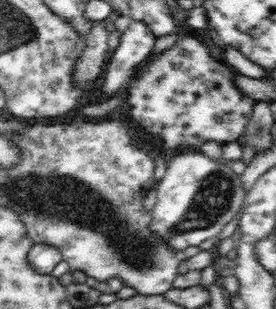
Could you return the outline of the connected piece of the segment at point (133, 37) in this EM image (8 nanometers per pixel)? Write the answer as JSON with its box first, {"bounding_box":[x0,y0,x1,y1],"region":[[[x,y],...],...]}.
{"bounding_box":[103,21,155,97],"region":[[[134,21],[121,33],[119,44],[105,65],[103,96],[111,97],[121,91],[131,79],[133,70],[146,62],[155,47],[155,39],[148,24]]]}

